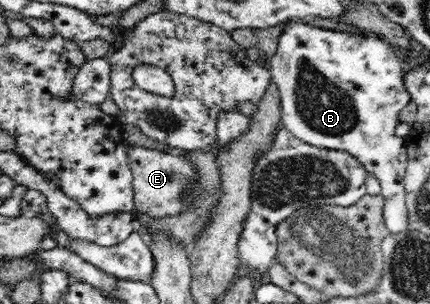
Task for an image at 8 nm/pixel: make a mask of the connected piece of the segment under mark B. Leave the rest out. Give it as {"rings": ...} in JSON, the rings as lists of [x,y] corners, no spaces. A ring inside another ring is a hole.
{"rings":[[[289,19],[279,36],[276,53],[265,60],[279,92],[281,126],[308,145],[351,154],[367,172],[374,174],[379,179],[380,194],[384,198],[383,219],[392,234],[408,231],[404,188],[408,156],[404,139],[395,135],[395,126],[399,123],[400,110],[412,102],[405,85],[405,63],[395,50],[396,47],[383,37],[369,31],[362,35],[328,31],[313,27],[305,20]]]}

